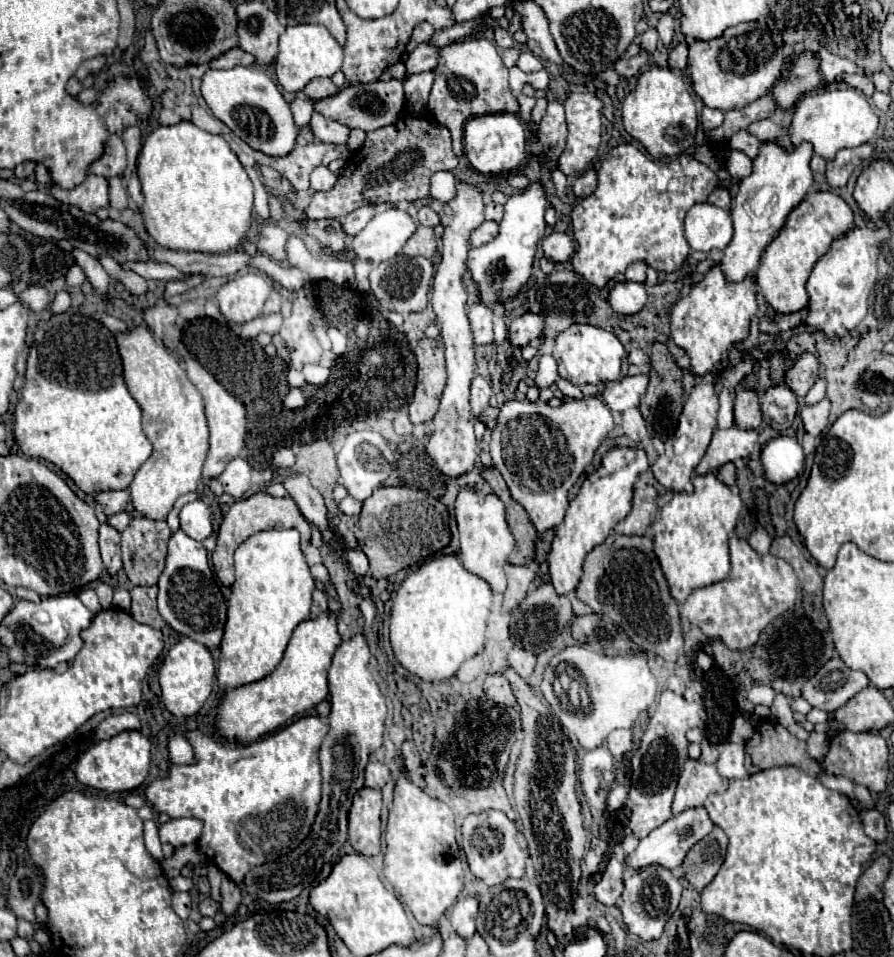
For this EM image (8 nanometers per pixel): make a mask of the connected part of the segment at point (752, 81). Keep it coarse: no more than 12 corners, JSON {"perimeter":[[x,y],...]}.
{"perimeter":[[766,20],[690,44],[704,106],[744,108],[782,74],[782,38]]}

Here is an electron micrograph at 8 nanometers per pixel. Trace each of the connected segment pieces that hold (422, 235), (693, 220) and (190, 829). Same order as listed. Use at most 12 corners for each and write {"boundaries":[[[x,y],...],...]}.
{"boundaries":[[[418,224],[404,246],[406,256],[432,258],[434,230]],[[708,202],[686,212],[692,250],[724,250],[730,212]],[[196,818],[168,820],[160,826],[160,842],[182,848],[200,838]]]}

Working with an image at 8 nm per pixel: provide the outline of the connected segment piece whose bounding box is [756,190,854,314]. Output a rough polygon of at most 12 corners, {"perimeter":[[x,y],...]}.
{"perimeter":[[828,190],[808,194],[766,246],[756,272],[776,314],[808,306],[806,280],[854,228]]}

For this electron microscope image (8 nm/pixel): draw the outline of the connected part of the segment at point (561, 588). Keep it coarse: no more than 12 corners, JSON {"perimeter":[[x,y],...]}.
{"perimeter":[[616,448],[588,474],[548,554],[574,594],[594,546],[628,516],[644,450]]}

